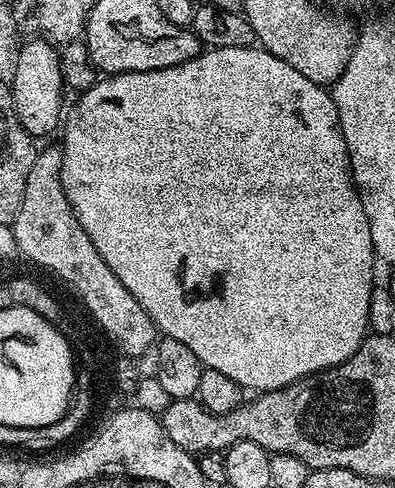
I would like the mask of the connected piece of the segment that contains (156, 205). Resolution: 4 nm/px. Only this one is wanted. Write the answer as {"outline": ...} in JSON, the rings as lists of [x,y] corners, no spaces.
{"outline":[[[220,47],[219,49],[207,48],[205,51],[193,57],[188,63],[177,65],[176,67],[164,67],[160,71],[132,71],[131,73],[115,73],[103,76],[86,93],[77,98],[74,110],[69,110],[68,117],[71,121],[65,122],[66,134],[62,137],[60,148],[62,151],[62,186],[64,195],[70,204],[70,210],[76,215],[76,219],[88,231],[88,239],[100,251],[100,259],[112,267],[116,279],[136,295],[136,303],[148,311],[148,315],[154,321],[162,337],[176,339],[176,343],[184,343],[192,355],[196,355],[203,367],[215,369],[223,375],[228,375],[243,390],[265,391],[268,389],[279,389],[285,385],[291,385],[293,381],[299,381],[305,377],[311,377],[314,373],[319,373],[325,369],[336,367],[344,363],[360,347],[360,343],[368,336],[370,320],[368,319],[368,303],[372,303],[372,291],[376,288],[374,284],[374,263],[375,255],[372,247],[372,227],[368,227],[368,219],[364,215],[364,207],[358,198],[358,189],[354,185],[354,177],[350,173],[350,156],[344,143],[344,135],[340,127],[340,119],[336,111],[336,103],[330,98],[330,89],[312,83],[312,79],[304,79],[300,71],[293,67],[288,67],[284,59],[276,59],[266,49],[261,47]]]}

